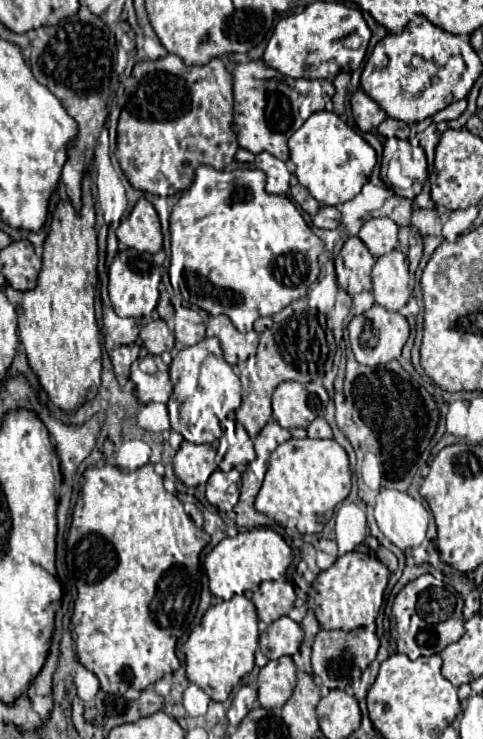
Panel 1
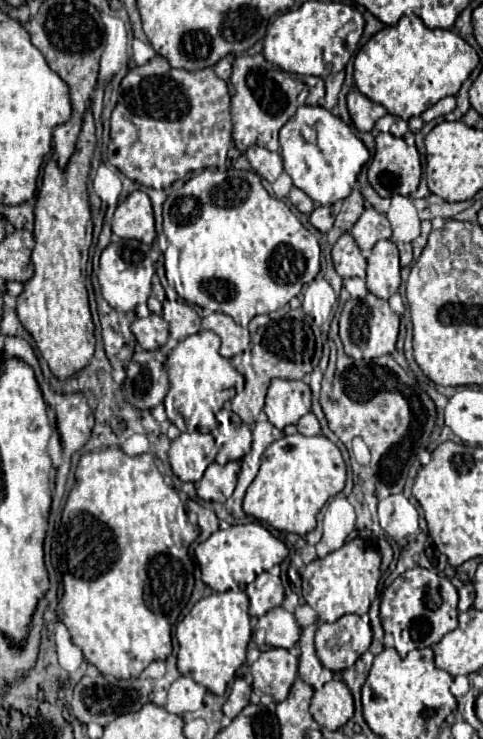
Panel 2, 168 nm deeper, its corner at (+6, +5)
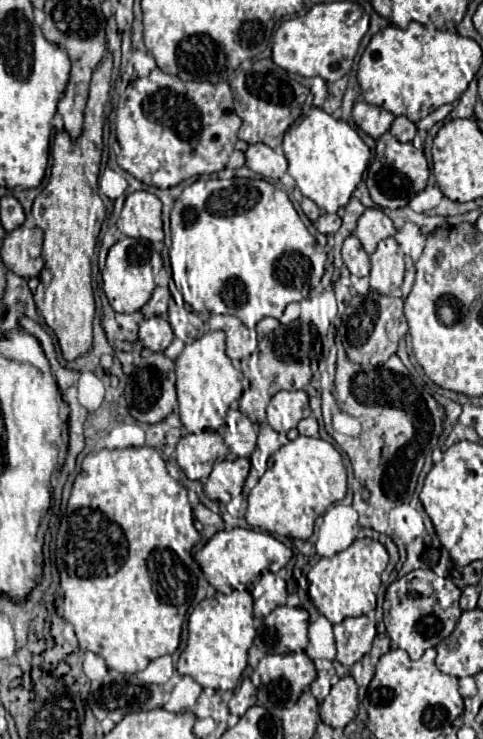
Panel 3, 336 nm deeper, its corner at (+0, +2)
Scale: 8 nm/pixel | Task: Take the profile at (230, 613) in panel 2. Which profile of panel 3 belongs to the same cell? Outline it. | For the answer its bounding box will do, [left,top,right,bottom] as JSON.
[178,592,256,690]

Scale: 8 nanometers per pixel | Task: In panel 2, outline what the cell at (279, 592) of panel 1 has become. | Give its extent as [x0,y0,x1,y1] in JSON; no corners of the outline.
[245,572,284,617]

